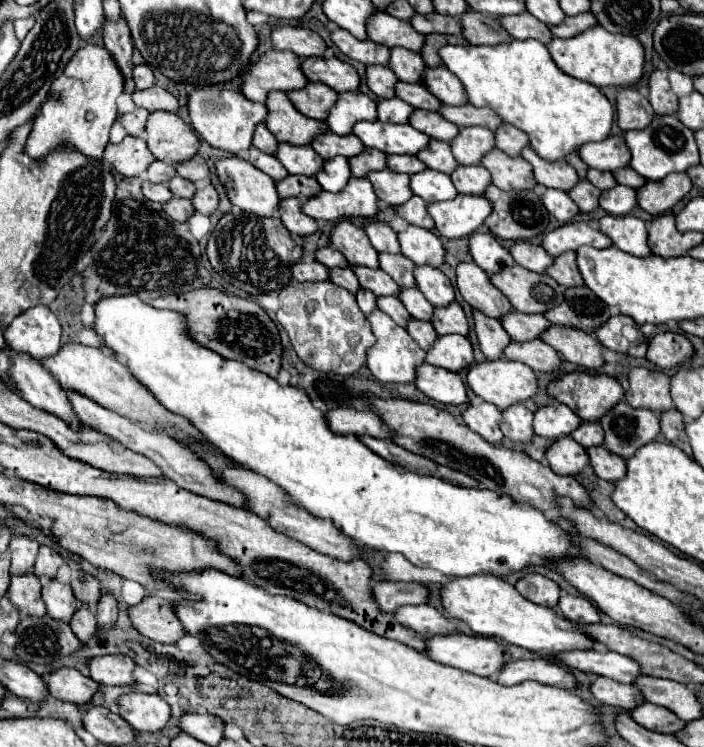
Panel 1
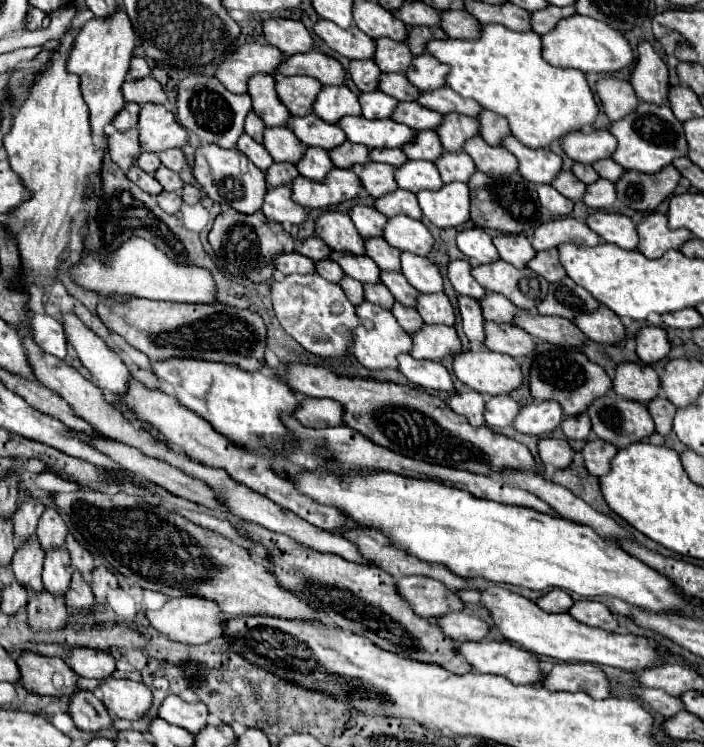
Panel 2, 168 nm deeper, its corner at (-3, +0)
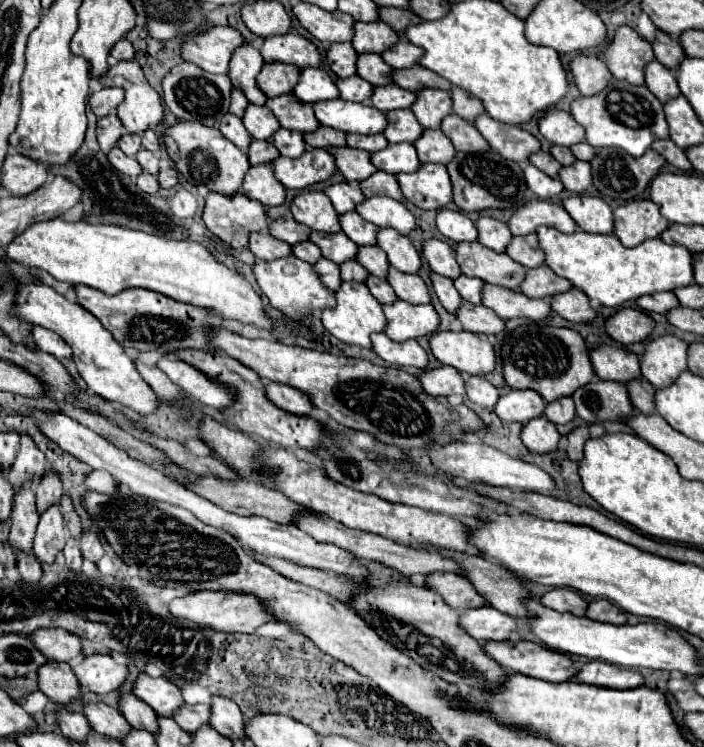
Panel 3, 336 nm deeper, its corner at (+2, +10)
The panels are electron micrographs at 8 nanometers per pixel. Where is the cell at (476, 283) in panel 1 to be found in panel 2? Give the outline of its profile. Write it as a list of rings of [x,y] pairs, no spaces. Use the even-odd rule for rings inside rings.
[[[453,260],[449,264],[449,280],[461,296],[481,300],[487,294],[487,290],[471,276],[471,264],[465,260]]]

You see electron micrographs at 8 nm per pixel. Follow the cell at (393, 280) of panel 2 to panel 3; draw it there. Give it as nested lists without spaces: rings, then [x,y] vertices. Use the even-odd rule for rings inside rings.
[[[358,246],[356,262],[360,262],[370,274],[378,278],[384,278],[388,270],[388,258],[378,246]]]

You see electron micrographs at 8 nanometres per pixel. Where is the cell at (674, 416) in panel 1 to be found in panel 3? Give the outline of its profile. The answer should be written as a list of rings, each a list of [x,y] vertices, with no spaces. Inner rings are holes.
[[[646,378],[626,382],[630,402],[642,414],[654,414],[654,386]]]

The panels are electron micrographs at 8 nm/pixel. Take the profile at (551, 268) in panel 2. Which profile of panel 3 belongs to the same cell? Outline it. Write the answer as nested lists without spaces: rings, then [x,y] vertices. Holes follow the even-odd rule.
[[[536,234],[512,236],[506,246],[506,254],[526,268],[536,268],[544,264],[544,254],[540,254],[540,246],[536,246]]]

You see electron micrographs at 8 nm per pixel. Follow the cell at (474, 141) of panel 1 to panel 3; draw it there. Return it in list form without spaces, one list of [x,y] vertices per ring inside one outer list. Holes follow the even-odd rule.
[[[422,88],[410,108],[422,128],[438,128],[442,118],[452,114],[452,100],[446,90]]]

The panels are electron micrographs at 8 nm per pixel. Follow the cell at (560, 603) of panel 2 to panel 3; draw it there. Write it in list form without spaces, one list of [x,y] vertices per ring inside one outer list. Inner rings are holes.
[[[554,588],[546,596],[542,596],[540,600],[544,606],[548,606],[552,610],[570,612],[574,616],[586,616],[586,610],[588,610],[588,600],[568,588]]]

